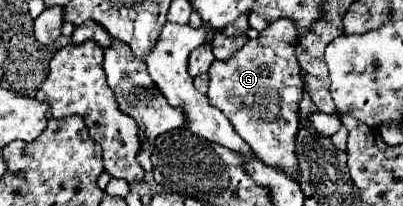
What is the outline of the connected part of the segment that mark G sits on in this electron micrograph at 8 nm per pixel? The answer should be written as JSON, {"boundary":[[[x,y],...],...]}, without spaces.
{"boundary":[[[288,19],[274,21],[258,39],[248,39],[246,47],[228,59],[226,63],[214,61],[208,69],[210,105],[218,107],[234,125],[236,133],[250,145],[250,149],[272,167],[284,167],[288,175],[296,179],[296,155],[294,155],[294,131],[298,131],[298,103],[302,99],[302,81],[300,81],[300,65],[296,61],[296,31]]]}

